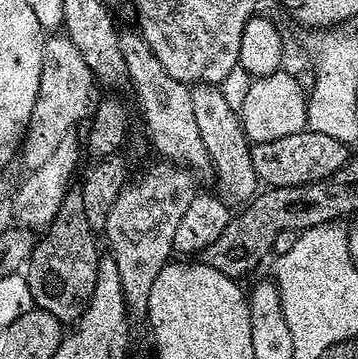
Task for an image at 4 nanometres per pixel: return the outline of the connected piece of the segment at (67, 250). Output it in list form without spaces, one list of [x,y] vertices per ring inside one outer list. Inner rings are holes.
[[[69,188],[58,213],[37,240],[24,269],[33,304],[63,324],[77,322],[93,297],[100,256],[95,239],[95,232],[86,220],[79,188]]]

